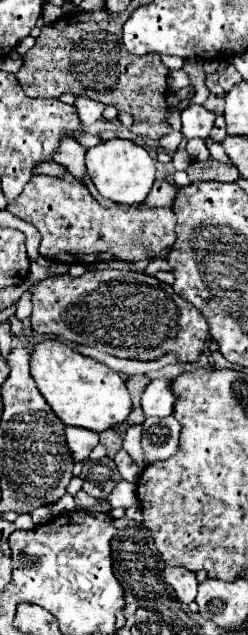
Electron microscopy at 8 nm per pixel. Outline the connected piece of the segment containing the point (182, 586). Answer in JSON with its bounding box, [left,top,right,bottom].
[163,567,197,605]

